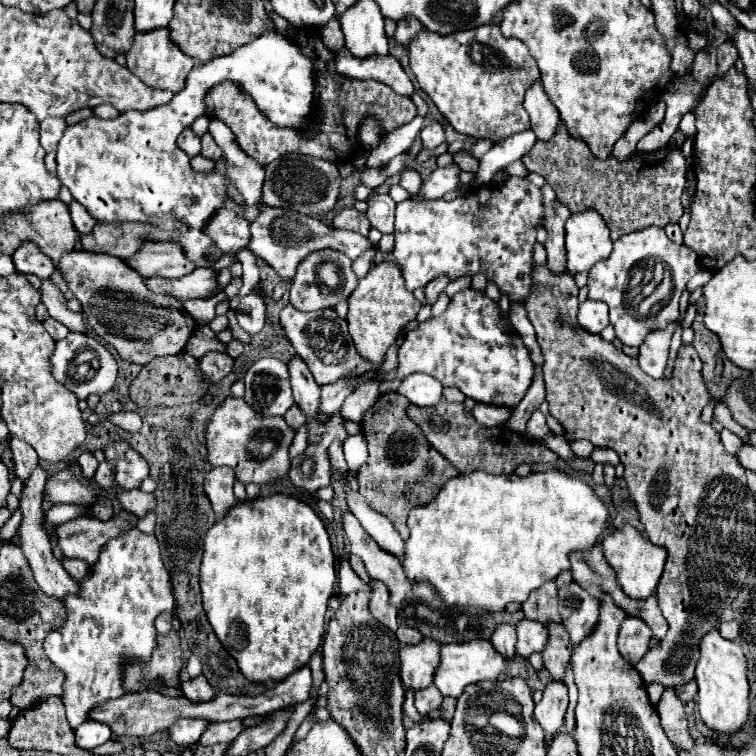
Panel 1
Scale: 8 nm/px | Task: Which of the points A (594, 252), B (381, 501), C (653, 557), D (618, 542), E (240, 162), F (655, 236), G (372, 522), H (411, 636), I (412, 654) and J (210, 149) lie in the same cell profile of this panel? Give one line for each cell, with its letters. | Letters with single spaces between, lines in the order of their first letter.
A
B
C D
E
F
G
H
I
J

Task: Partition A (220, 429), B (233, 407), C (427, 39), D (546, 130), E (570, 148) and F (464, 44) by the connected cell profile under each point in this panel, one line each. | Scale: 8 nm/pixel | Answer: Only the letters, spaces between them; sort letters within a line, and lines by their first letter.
A B
C F
D
E

